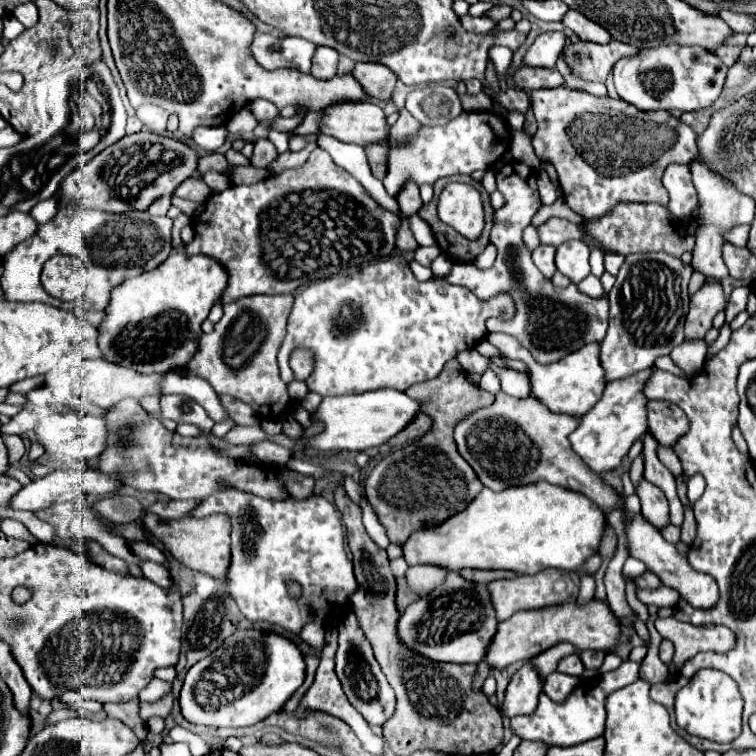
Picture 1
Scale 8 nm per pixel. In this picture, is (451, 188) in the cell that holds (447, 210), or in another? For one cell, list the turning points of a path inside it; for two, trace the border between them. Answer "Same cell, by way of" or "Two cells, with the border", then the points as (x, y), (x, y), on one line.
Same cell, by way of (457, 196)

